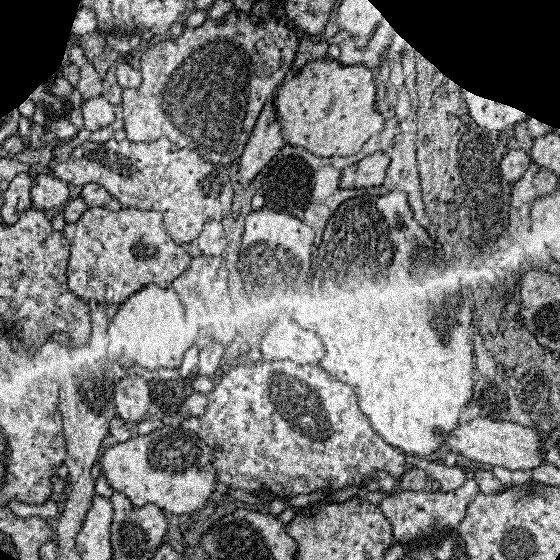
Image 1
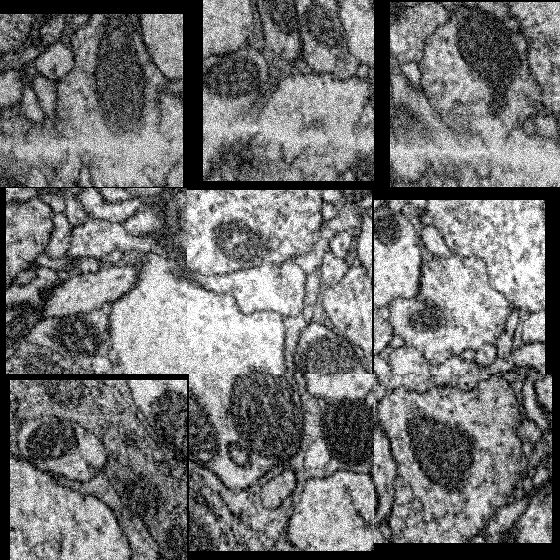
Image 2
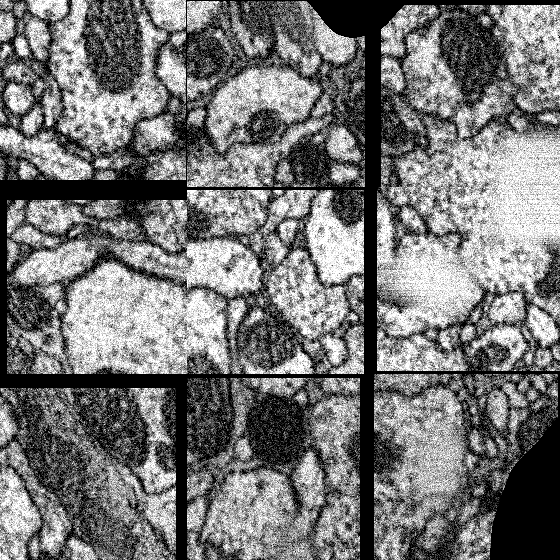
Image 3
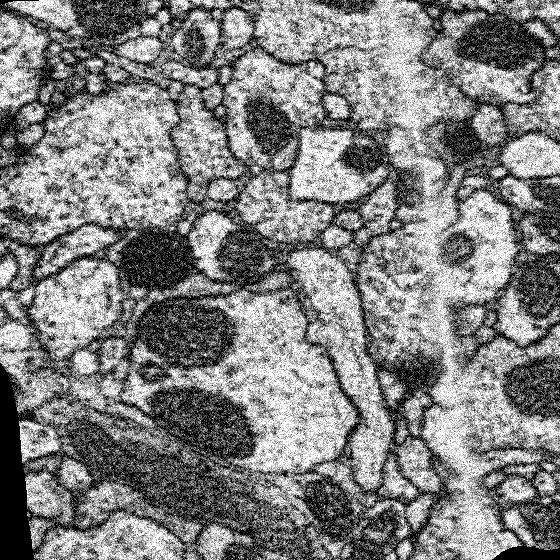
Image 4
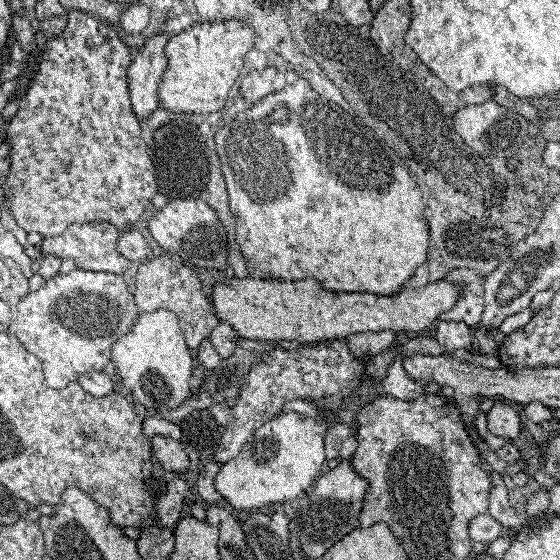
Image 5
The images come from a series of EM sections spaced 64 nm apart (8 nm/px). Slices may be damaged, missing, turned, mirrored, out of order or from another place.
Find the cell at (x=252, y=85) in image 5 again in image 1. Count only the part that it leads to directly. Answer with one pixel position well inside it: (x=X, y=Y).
(x=369, y=171)

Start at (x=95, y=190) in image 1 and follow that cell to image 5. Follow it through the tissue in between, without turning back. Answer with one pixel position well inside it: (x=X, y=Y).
(x=50, y=265)

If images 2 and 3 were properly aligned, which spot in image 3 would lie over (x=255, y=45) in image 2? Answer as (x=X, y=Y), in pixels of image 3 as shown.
(x=220, y=29)

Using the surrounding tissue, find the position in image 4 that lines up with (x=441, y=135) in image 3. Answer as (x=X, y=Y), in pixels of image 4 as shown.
(x=426, y=85)

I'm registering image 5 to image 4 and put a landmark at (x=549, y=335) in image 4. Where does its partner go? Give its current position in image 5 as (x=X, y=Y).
(x=372, y=509)

